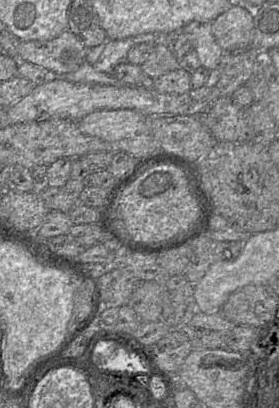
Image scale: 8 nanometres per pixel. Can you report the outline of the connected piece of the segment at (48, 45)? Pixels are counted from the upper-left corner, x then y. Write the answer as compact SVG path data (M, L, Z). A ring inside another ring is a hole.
M70 30L48 41L21 41L18 60L47 69L55 76L78 70L86 62L87 48Z

